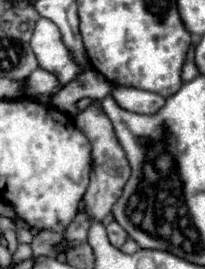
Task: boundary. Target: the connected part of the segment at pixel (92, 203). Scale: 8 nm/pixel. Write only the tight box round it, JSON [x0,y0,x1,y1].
[66,100,130,248]

